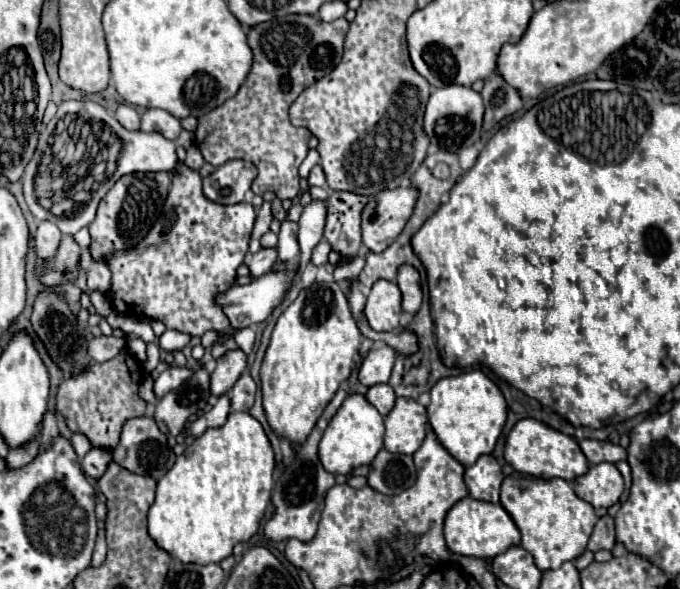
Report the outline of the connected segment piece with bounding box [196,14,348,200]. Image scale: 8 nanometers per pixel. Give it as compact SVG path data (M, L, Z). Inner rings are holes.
M288 14L252 26L248 32L248 42L252 42L254 52L252 74L248 74L234 98L198 118L196 146L204 160L214 166L234 158L248 160L258 168L258 176L252 184L254 194L262 196L266 190L272 190L280 200L296 198L300 192L298 166L308 154L308 140L312 134L306 128L290 124L288 108L310 84L340 62L346 32L346 18L326 24L316 16L300 14Z

